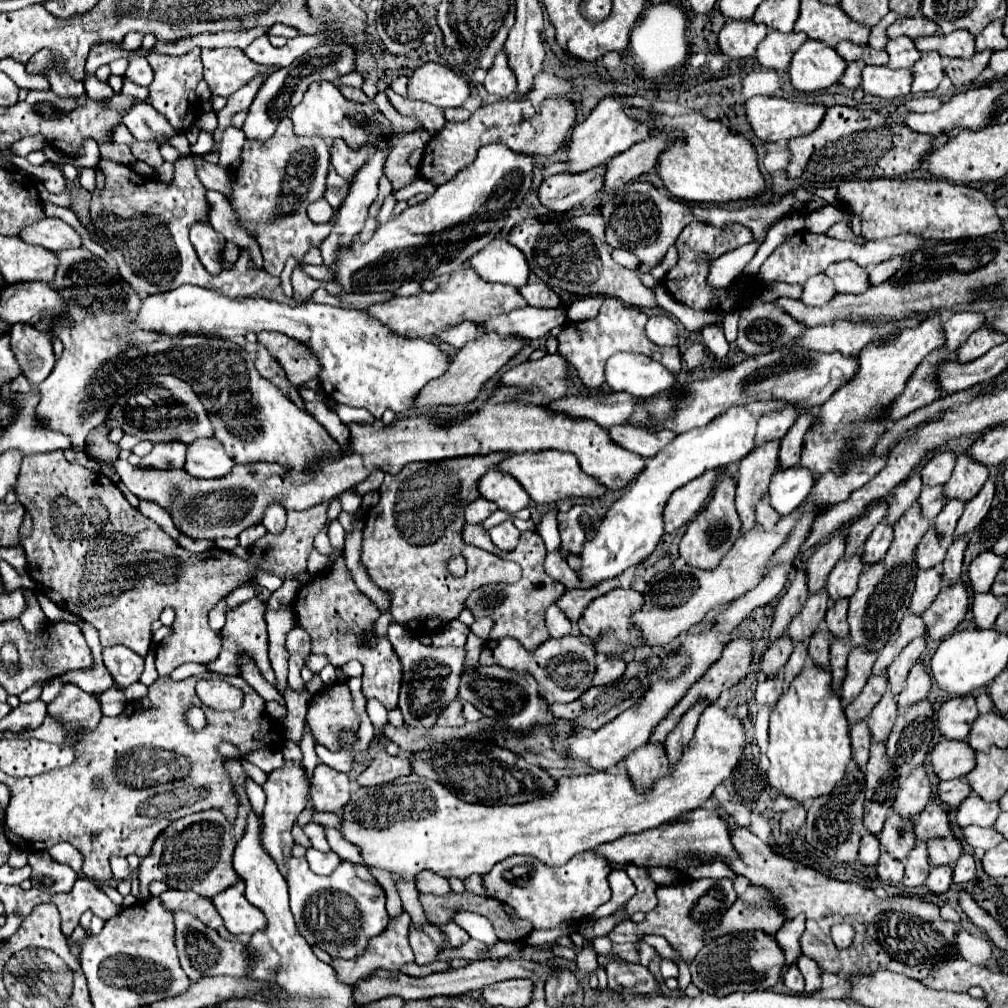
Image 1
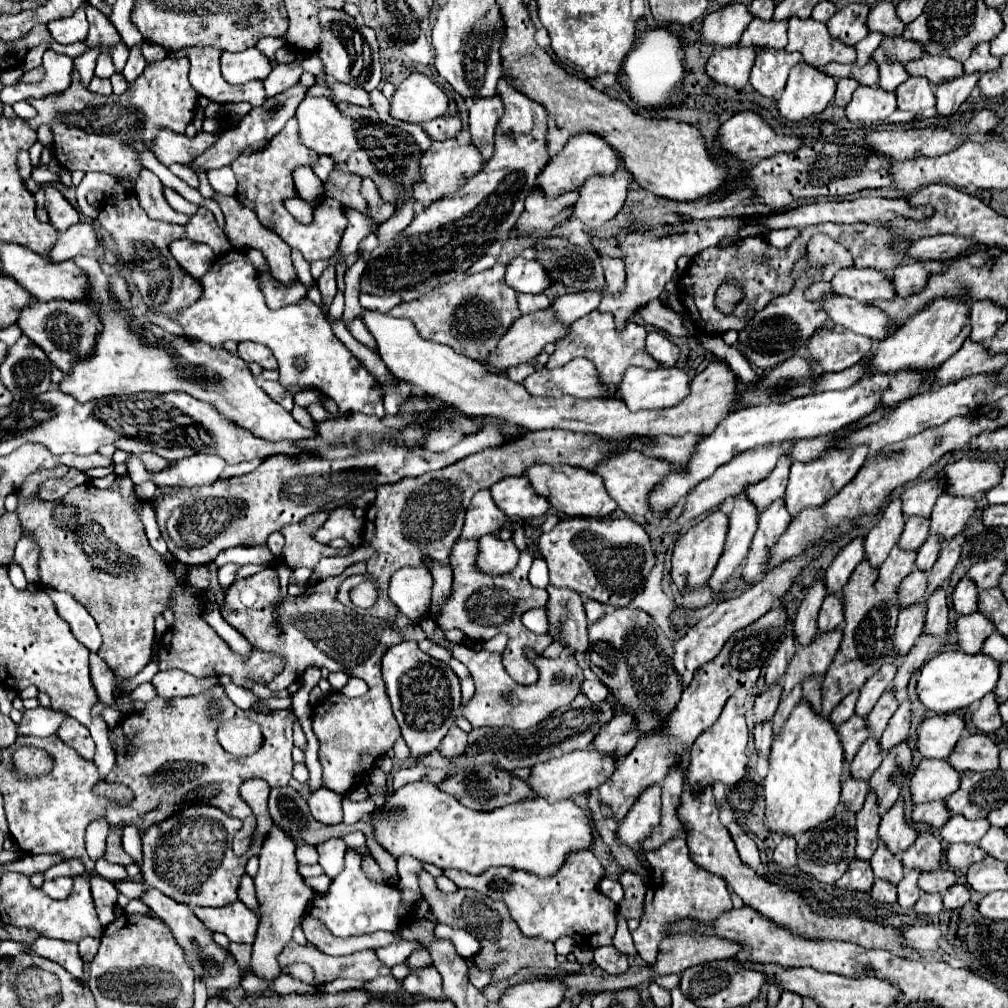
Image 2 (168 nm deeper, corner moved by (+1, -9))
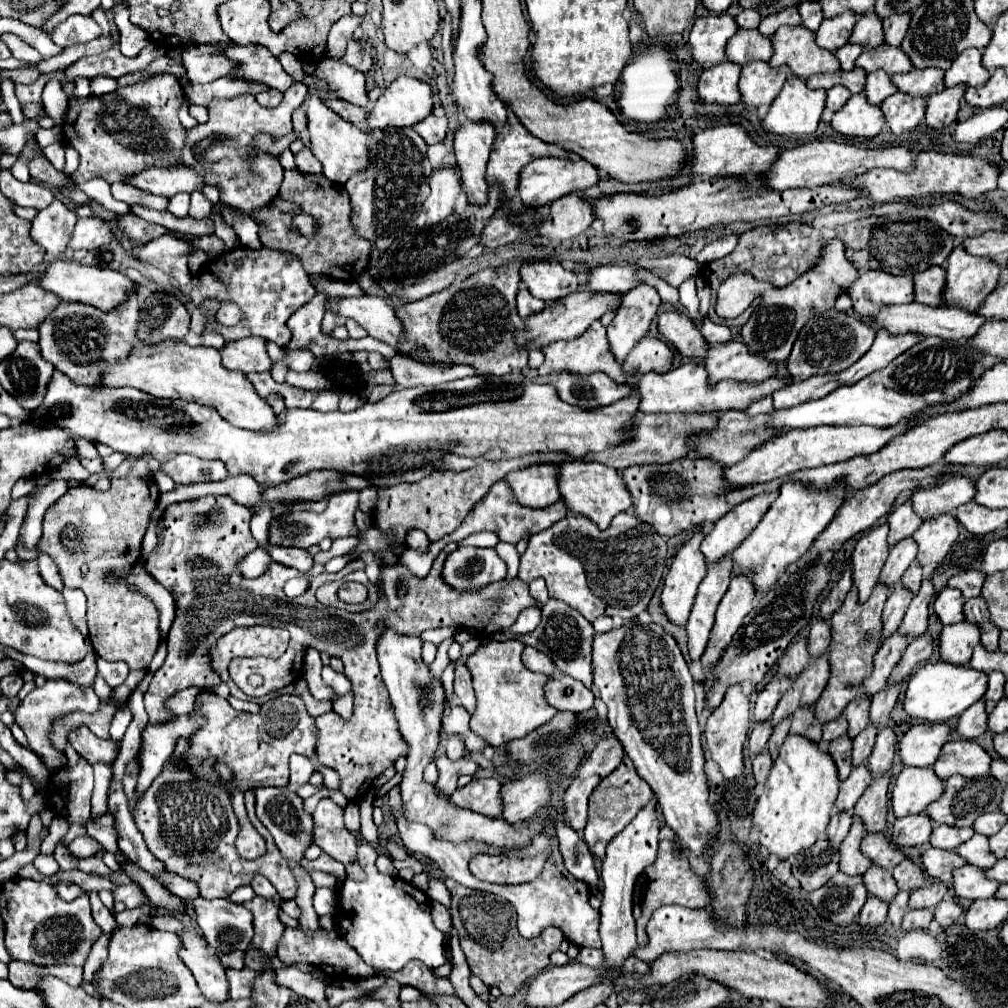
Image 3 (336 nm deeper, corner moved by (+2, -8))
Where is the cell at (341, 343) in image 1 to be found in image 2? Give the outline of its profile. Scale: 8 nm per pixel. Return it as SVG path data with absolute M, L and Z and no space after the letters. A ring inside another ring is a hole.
M229 250L215 256L213 266L199 278L203 286L201 298L185 312L179 312L175 320L185 328L185 336L205 342L209 346L221 346L227 340L259 342L265 344L279 362L281 384L315 386L319 392L339 404L341 414L367 414L383 416L383 388L365 370L365 366L335 338L325 314L309 298L297 304L269 310L265 306L263 292L259 288L259 272L243 250ZM295 358L305 358L305 368L297 372Z

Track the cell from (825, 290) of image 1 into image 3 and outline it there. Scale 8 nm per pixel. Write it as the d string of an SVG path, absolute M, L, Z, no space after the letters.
M920 303L888 307L888 311L880 311L880 315L876 315L876 331L884 329L890 335L914 333L920 337L942 337L942 339L968 339L978 331L982 323L984 323L984 317L976 313L968 313L964 309L944 307L944 305L930 307L930 305L920 305Z

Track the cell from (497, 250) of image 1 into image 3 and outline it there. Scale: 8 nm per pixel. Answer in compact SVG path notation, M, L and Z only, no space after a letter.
M528 261L520 267L520 279L528 291L542 299L554 301L578 289L578 279L572 271L566 271L558 261Z

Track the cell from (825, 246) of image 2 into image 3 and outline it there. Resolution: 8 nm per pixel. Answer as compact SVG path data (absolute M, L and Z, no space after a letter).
M838 239L824 243L816 265L810 267L810 271L806 271L794 283L790 283L782 289L778 289L770 283L762 283L764 285L762 293L760 293L762 303L752 311L748 323L740 331L744 345L752 353L762 355L764 359L770 359L772 363L786 361L794 347L796 335L800 333L804 323L808 323L808 319L812 317L812 311L832 309L836 297L846 293L846 289L850 287L850 283L856 277L858 277L858 271L852 267L852 263L848 263L848 259L844 255L844 243L840 243Z

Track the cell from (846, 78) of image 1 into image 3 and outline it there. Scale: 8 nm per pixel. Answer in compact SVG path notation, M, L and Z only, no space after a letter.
M832 87L832 89L828 89L826 107L828 107L830 111L838 111L838 109L842 109L842 105L848 101L850 95L852 95L852 93L850 93L846 87Z

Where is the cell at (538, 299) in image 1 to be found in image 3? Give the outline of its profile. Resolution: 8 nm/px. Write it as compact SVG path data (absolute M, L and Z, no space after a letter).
M522 287L522 289L518 291L518 313L520 313L520 317L528 317L530 313L540 311L544 305L546 305L546 303L540 301L540 299L536 299L536 297L532 297L526 287Z

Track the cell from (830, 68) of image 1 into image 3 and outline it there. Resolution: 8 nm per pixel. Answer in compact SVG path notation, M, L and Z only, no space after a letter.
M790 75L770 105L762 127L778 135L812 135L820 123L826 91L810 89L804 79Z

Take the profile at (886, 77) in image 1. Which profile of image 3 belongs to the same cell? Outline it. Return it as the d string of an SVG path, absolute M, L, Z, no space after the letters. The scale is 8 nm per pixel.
M856 93L840 111L834 113L830 125L834 131L848 137L874 137L886 123L880 105L872 107L872 103L864 99L864 93Z

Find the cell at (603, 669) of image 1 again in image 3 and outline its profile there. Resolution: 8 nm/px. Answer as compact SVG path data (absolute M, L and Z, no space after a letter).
M558 675L558 679L546 685L546 699L558 711L584 713L592 709L596 695L592 689L584 687L584 683L580 683L578 679L572 679L568 675Z

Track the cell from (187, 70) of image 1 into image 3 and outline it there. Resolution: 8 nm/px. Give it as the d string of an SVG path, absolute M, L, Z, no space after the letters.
M64 69L44 73L34 83L16 85L16 97L20 105L42 103L44 85L56 79L62 83L68 95L68 111L62 125L64 141L80 153L80 165L72 173L76 183L84 183L92 177L102 177L108 183L124 183L138 171L150 167L180 165L180 153L186 141L186 129L178 121L178 107L182 101L182 85L178 77L170 73L152 75L146 81L120 87L100 97L76 97L74 81L64 81Z

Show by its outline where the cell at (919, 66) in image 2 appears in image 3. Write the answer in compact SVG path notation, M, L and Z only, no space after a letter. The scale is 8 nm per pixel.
M912 67L906 73L892 75L892 83L904 93L910 93L914 97L928 97L932 93L944 91L944 71L936 67L926 67L926 69L916 69Z

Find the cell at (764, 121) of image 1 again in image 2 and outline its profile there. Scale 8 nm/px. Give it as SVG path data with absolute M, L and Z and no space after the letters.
M755 112L733 114L727 122L721 124L717 140L721 144L721 150L729 152L741 162L769 158L779 152L791 154L803 142L801 138L795 136L779 136Z

